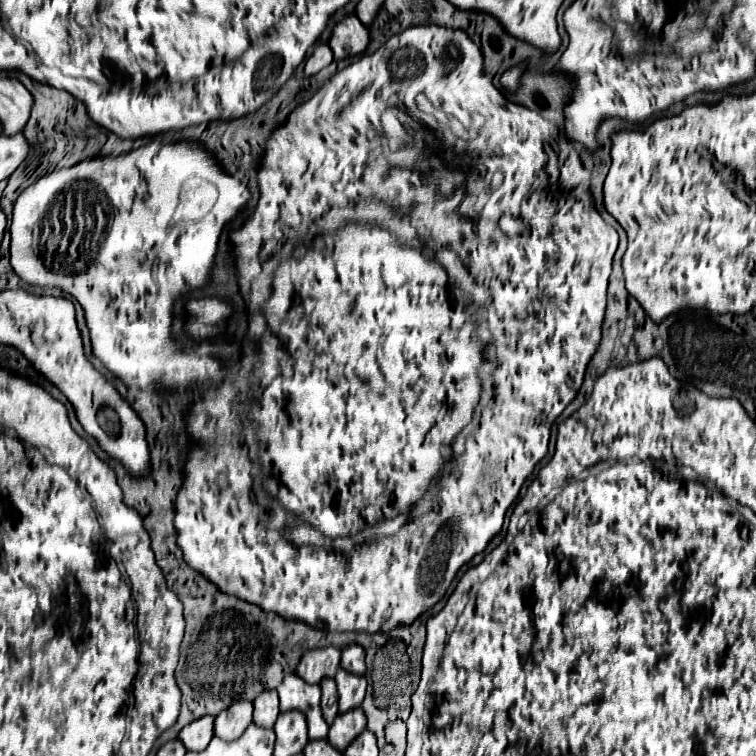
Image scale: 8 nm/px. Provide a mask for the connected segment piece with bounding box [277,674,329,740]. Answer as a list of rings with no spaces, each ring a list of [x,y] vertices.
[[[295,674],[285,676],[285,680],[277,688],[279,700],[281,700],[281,712],[287,710],[299,710],[307,718],[309,726],[309,740],[325,740],[329,726],[323,720],[321,708],[319,708],[319,698],[321,698],[321,688],[317,684],[307,684]]]

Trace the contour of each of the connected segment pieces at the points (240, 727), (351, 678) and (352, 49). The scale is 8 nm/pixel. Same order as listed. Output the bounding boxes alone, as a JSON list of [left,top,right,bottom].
[[215,700,253,740],[335,668,367,712],[329,14,369,60]]

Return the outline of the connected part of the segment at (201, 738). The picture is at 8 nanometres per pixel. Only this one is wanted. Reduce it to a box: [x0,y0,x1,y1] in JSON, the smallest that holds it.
[179,716,213,752]

